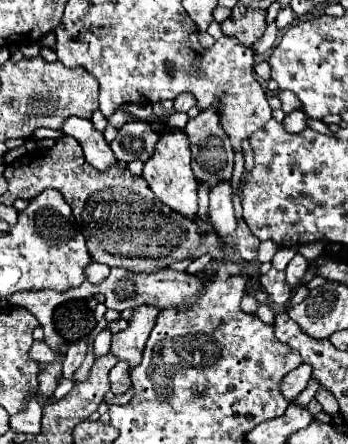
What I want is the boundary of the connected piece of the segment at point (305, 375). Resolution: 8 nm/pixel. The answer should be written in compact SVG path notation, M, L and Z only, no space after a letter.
M299 365L297 369L293 369L291 373L287 373L279 385L281 389L281 395L287 399L287 401L293 401L309 383L311 379L311 367L309 365Z

